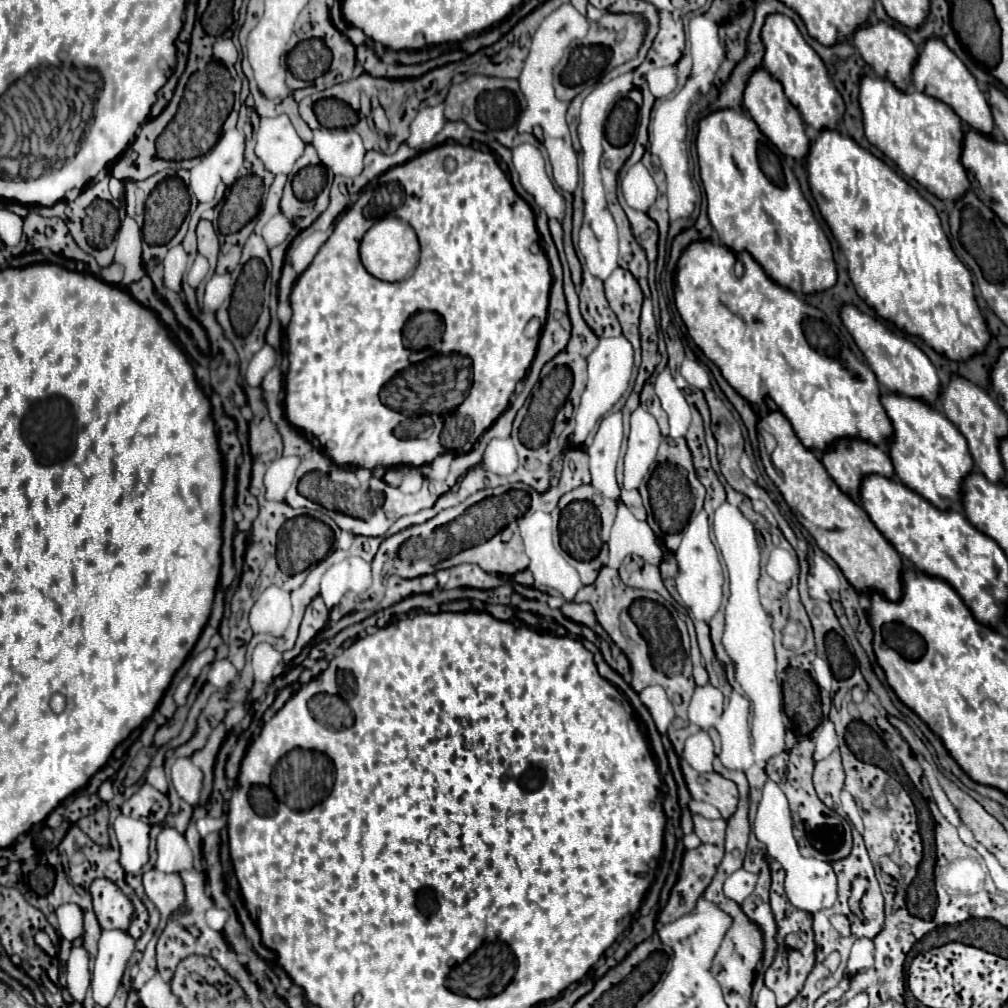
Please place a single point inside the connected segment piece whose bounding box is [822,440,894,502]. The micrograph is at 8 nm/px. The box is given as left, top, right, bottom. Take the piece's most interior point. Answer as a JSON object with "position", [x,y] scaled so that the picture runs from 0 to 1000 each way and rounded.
{"position":[843,457]}

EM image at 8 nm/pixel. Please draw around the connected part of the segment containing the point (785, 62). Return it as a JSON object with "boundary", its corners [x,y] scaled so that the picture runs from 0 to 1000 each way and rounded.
{"boundary":[[[764,14],[756,28],[756,40],[760,46],[758,67],[762,73],[778,85],[782,99],[796,111],[802,125],[810,129],[829,129],[837,117],[837,99],[825,83],[825,77],[813,60],[813,56],[798,42],[790,24],[776,14]]]}

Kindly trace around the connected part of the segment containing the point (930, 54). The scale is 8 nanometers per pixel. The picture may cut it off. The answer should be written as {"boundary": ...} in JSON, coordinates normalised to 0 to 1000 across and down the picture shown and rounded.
{"boundary":[[[925,38],[919,42],[917,50],[909,60],[909,65],[905,71],[905,83],[911,91],[940,103],[954,117],[954,121],[960,123],[964,129],[972,131],[974,135],[986,133],[986,119],[984,119],[984,111],[978,101],[978,95],[972,91],[966,75],[958,69],[954,60],[935,40]]]}

